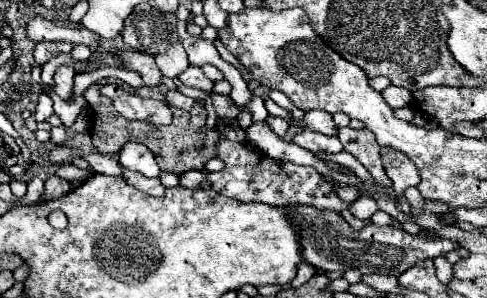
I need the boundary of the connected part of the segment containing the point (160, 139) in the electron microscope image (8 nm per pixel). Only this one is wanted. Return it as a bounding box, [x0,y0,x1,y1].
[83,81,217,175]

